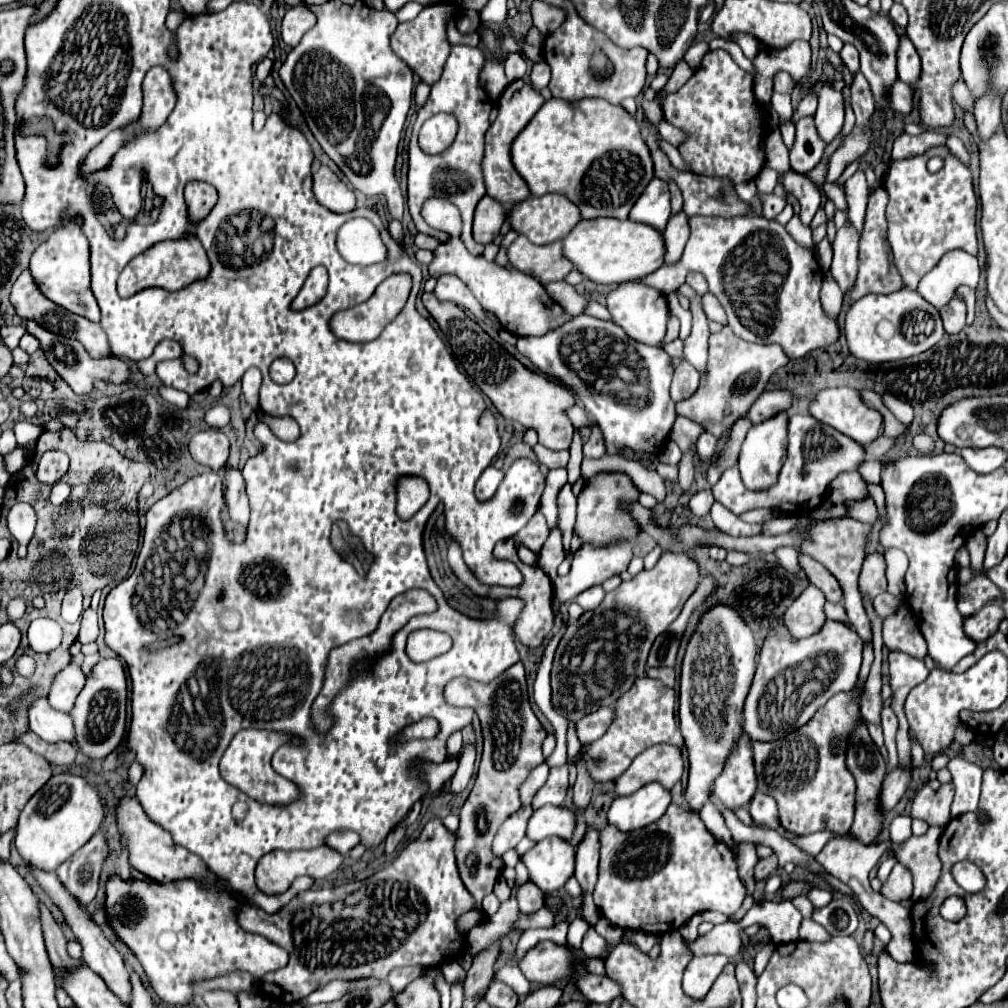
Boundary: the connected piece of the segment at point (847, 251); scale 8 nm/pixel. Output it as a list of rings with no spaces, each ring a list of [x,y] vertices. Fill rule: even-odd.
[[[844,224],[838,228],[836,238],[832,242],[834,260],[832,260],[832,276],[846,292],[852,288],[852,280],[856,280],[856,264],[858,264],[858,232],[852,224]]]

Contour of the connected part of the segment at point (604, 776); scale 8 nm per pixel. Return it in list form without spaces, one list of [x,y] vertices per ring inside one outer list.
[[[638,678],[634,686],[620,696],[614,704],[614,720],[608,726],[608,732],[578,750],[578,754],[572,758],[574,764],[580,760],[586,764],[586,770],[594,782],[612,782],[616,780],[630,764],[632,760],[646,748],[656,744],[672,744],[684,750],[684,740],[680,734],[680,728],[674,718],[674,706],[676,706],[676,692],[668,686],[664,686],[660,680],[652,678]]]

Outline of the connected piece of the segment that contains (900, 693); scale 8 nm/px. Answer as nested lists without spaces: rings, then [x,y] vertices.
[[[890,652],[890,688],[894,694],[892,710],[898,716],[898,734],[908,736],[908,722],[904,720],[904,696],[928,678],[930,670],[924,666],[924,660],[912,658],[904,652]]]

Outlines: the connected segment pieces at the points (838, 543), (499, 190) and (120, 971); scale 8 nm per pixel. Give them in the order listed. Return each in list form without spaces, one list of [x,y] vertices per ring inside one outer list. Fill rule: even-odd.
[[[852,518],[812,522],[810,528],[808,528],[808,540],[800,546],[802,552],[808,552],[810,556],[814,556],[838,580],[838,584],[844,592],[842,604],[846,608],[848,620],[850,620],[852,628],[858,632],[858,636],[862,638],[864,644],[868,644],[872,640],[872,630],[870,630],[870,620],[868,620],[868,616],[864,612],[864,606],[862,606],[860,590],[858,590],[858,574],[860,574],[860,568],[862,568],[862,562],[864,562],[864,554],[866,554],[864,550],[866,550],[870,532],[872,532],[870,524],[862,524],[858,520],[852,520]]]
[[[514,80],[512,84],[508,84],[504,94],[500,96],[498,118],[494,120],[494,124],[486,132],[486,150],[484,150],[484,160],[482,160],[486,194],[490,194],[500,204],[514,204],[514,202],[520,202],[520,200],[530,196],[526,182],[516,174],[516,168],[510,160],[510,146],[512,146],[512,140],[532,120],[532,116],[540,110],[542,104],[544,104],[544,98],[526,80]]]
[[[30,868],[30,872],[34,874],[36,882],[42,886],[42,890],[52,898],[52,902],[60,908],[60,912],[64,914],[64,920],[66,924],[70,926],[70,930],[74,932],[76,940],[82,944],[82,958],[86,962],[86,966],[90,970],[94,970],[106,984],[112,992],[116,992],[116,996],[120,996],[126,1004],[128,1004],[128,992],[130,992],[130,984],[128,984],[128,972],[124,968],[124,962],[122,962],[122,956],[118,954],[118,950],[114,948],[114,944],[104,936],[102,928],[92,920],[92,914],[86,910],[84,904],[78,902],[76,896],[72,896],[68,892],[68,888],[58,880],[56,874],[52,872],[44,872],[44,870],[36,870],[36,868]]]

